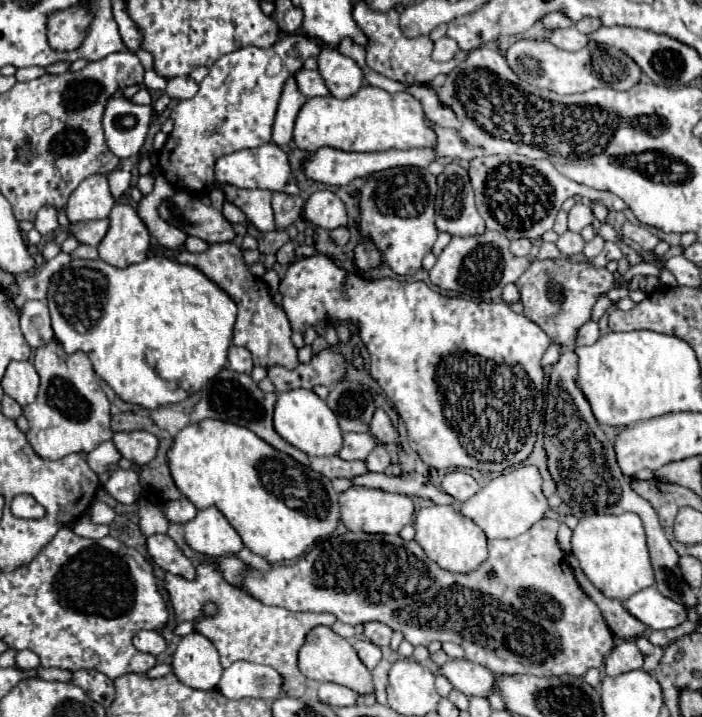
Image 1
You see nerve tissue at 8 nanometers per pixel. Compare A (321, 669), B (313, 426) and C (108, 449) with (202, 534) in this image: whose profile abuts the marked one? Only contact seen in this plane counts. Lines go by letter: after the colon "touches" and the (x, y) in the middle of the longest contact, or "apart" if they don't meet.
A: apart
B: apart
C: apart

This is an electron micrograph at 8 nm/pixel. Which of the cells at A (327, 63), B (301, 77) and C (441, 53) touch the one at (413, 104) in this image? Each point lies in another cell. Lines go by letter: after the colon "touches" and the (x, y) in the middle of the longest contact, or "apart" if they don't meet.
A: touches (349, 95)
B: touches (318, 95)
C: apart

